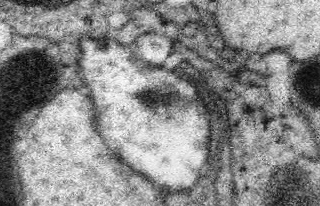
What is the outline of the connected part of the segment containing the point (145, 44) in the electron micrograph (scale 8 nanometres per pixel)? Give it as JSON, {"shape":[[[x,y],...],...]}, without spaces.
{"shape":[[[147,32],[138,36],[131,44],[132,52],[145,63],[162,67],[166,58],[173,52],[173,41],[160,33]]]}

